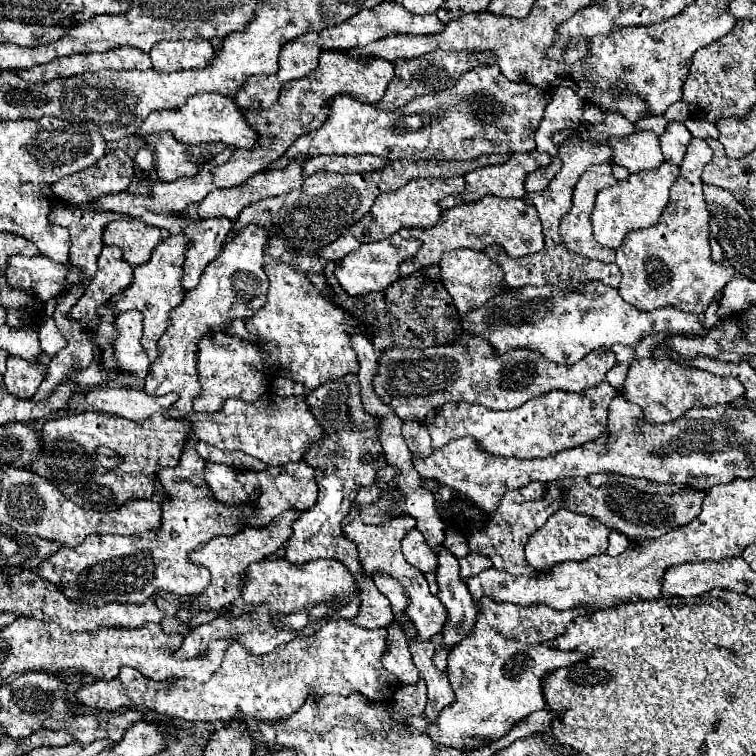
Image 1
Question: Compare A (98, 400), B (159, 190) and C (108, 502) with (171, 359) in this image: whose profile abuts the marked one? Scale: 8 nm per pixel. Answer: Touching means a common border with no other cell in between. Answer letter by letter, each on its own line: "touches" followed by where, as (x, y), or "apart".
A: touches (163, 395)
B: touches (205, 267)
C: touches (175, 418)

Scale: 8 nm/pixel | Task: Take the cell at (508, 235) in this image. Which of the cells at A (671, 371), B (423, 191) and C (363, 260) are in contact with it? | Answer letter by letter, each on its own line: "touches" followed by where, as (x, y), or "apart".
A: apart
B: touches (422, 228)
C: touches (417, 251)

